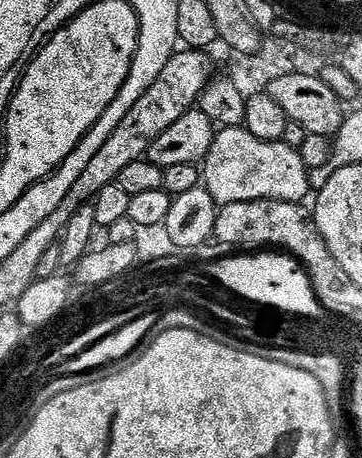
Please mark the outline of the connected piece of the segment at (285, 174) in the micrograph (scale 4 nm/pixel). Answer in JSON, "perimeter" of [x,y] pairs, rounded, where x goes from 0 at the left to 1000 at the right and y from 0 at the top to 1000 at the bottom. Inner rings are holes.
{"perimeter":[[[674,275],[627,277],[602,284],[588,299],[588,314],[561,349],[561,406],[605,448],[657,443],[660,439],[715,439],[718,434],[768,434],[785,443],[831,443],[840,426],[859,417],[854,371],[837,360],[831,332],[796,312],[740,312],[715,308],[715,299],[680,286]]]}

